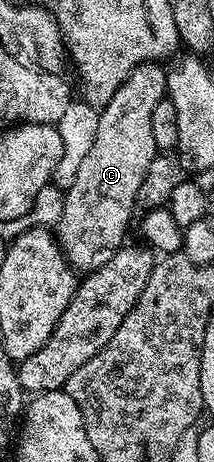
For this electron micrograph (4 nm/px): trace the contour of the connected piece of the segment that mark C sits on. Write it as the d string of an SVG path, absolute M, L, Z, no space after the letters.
M160 61L137 65L115 95L99 109L99 131L95 143L69 188L64 190L61 218L55 236L74 270L88 275L107 263L126 244L125 232L137 209L139 187L147 176L151 159L158 155L155 135L151 131L151 115L155 106L167 95L167 69Z

